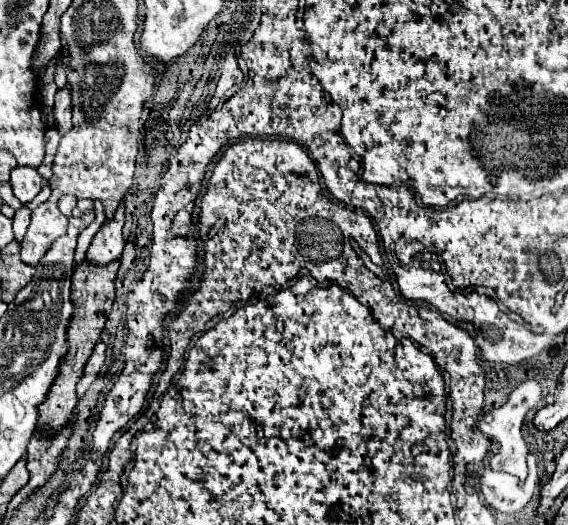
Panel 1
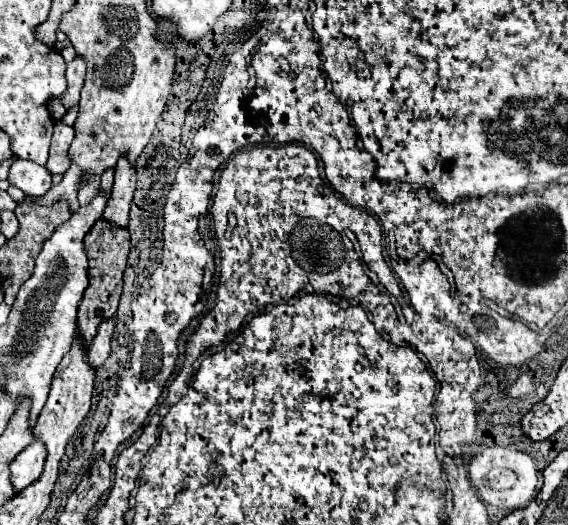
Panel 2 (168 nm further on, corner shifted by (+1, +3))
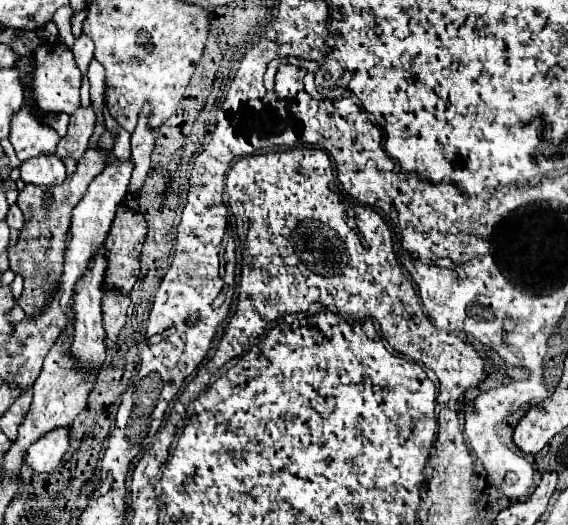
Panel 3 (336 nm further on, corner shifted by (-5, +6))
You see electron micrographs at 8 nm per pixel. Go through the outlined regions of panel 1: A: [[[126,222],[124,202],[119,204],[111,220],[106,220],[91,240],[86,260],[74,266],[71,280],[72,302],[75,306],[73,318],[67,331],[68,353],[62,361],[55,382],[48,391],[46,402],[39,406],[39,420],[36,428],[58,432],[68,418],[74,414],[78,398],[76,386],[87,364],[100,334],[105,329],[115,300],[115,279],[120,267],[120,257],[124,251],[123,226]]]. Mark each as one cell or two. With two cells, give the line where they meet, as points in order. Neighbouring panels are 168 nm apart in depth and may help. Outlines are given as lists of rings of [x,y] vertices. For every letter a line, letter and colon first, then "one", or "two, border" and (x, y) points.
A: two, border (119, 258), (105, 263), (94, 263), (88, 259), (86, 260)

